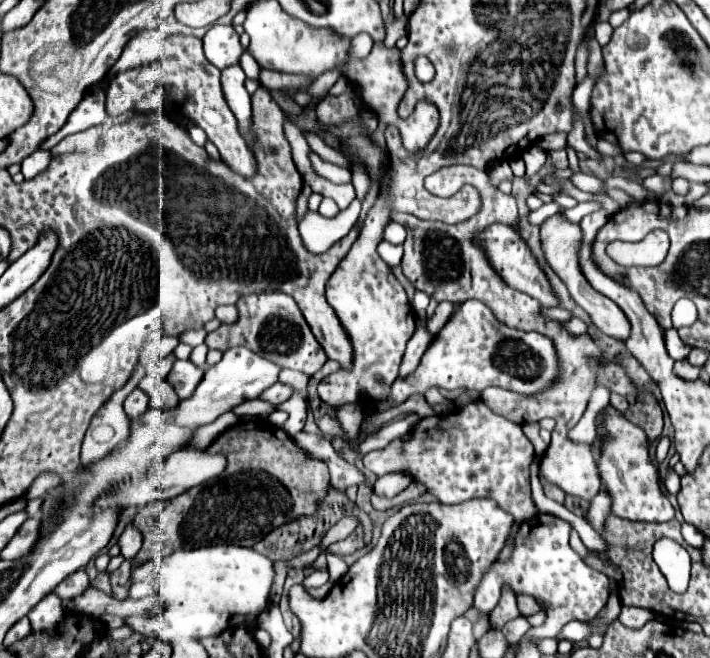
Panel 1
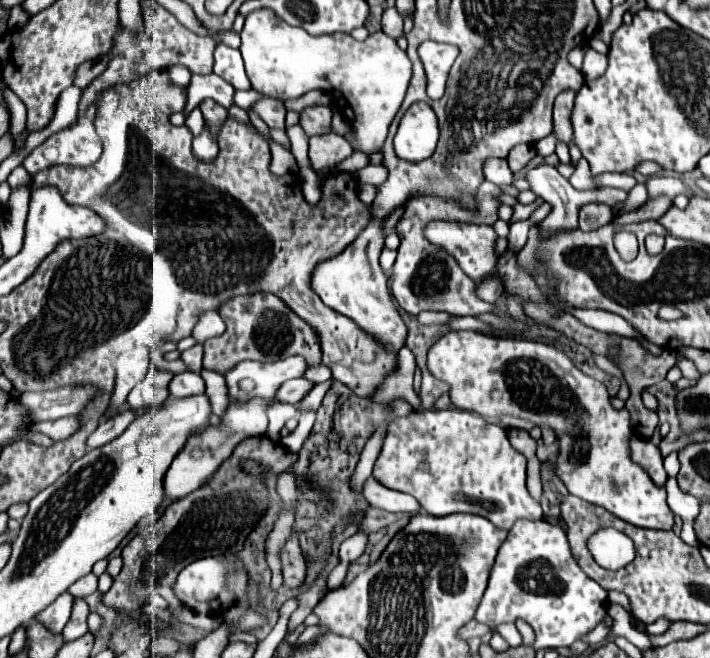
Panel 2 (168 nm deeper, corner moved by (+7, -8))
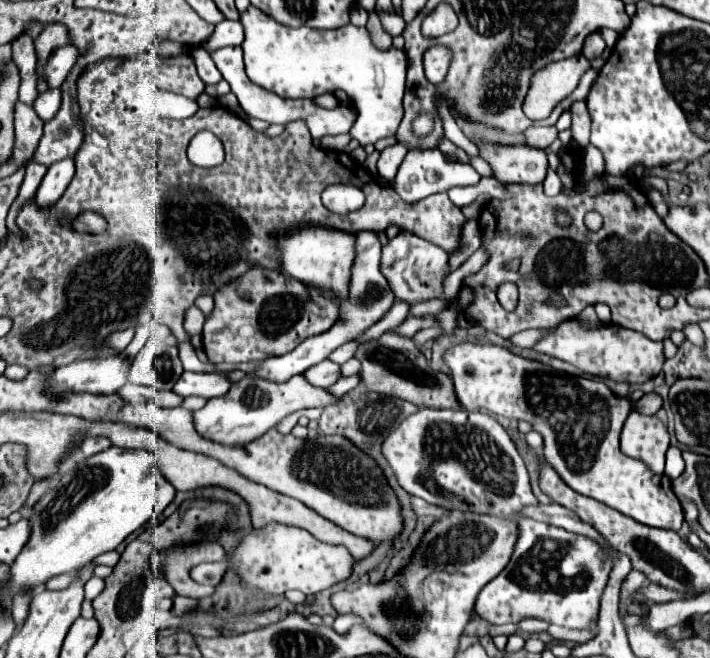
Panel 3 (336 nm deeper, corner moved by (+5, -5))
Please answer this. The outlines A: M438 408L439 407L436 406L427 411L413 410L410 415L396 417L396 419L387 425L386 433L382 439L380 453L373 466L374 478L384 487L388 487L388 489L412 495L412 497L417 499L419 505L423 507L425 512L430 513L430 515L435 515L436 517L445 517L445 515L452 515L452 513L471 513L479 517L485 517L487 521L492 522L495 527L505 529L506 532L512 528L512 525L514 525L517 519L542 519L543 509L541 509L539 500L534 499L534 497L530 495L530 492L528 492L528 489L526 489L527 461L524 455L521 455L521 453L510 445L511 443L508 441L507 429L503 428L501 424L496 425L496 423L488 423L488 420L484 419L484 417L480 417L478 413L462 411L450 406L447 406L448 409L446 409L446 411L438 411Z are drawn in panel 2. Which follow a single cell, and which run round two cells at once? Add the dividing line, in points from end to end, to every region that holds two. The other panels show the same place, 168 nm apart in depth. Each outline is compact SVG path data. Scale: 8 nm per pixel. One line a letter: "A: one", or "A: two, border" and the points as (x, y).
A: one

